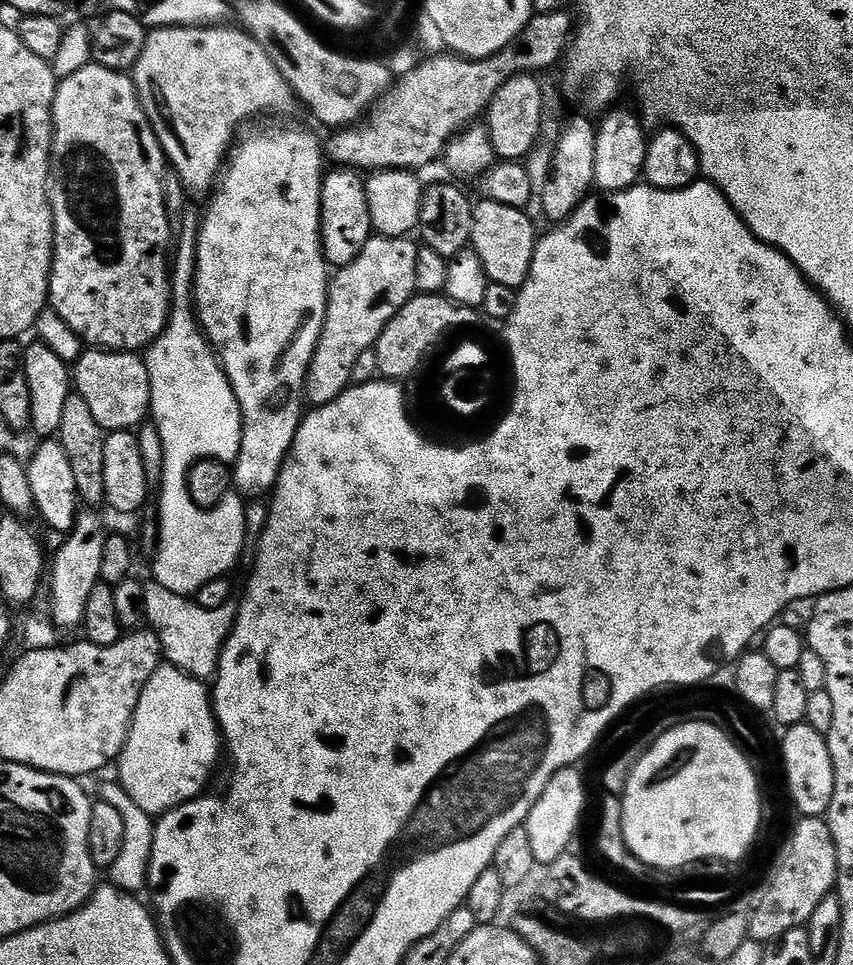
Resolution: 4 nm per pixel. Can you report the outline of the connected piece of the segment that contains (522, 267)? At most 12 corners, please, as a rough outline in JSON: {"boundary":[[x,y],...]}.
{"boundary":[[484,198],[471,247],[491,283],[519,290],[536,258],[527,211]]}

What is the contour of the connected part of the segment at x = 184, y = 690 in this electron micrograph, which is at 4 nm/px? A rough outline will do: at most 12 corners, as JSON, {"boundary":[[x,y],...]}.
{"boundary":[[161,666],[120,754],[150,814],[195,800],[222,753],[205,681]]}

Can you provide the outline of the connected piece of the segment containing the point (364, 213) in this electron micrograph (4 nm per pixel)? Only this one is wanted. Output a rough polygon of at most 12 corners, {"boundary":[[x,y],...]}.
{"boundary":[[356,170],[324,177],[320,241],[339,270],[374,233]]}

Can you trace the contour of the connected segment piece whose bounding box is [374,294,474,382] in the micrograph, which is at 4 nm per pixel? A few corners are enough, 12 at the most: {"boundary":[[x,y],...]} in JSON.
{"boundary":[[413,296],[374,351],[379,375],[415,377],[420,356],[473,309]]}

